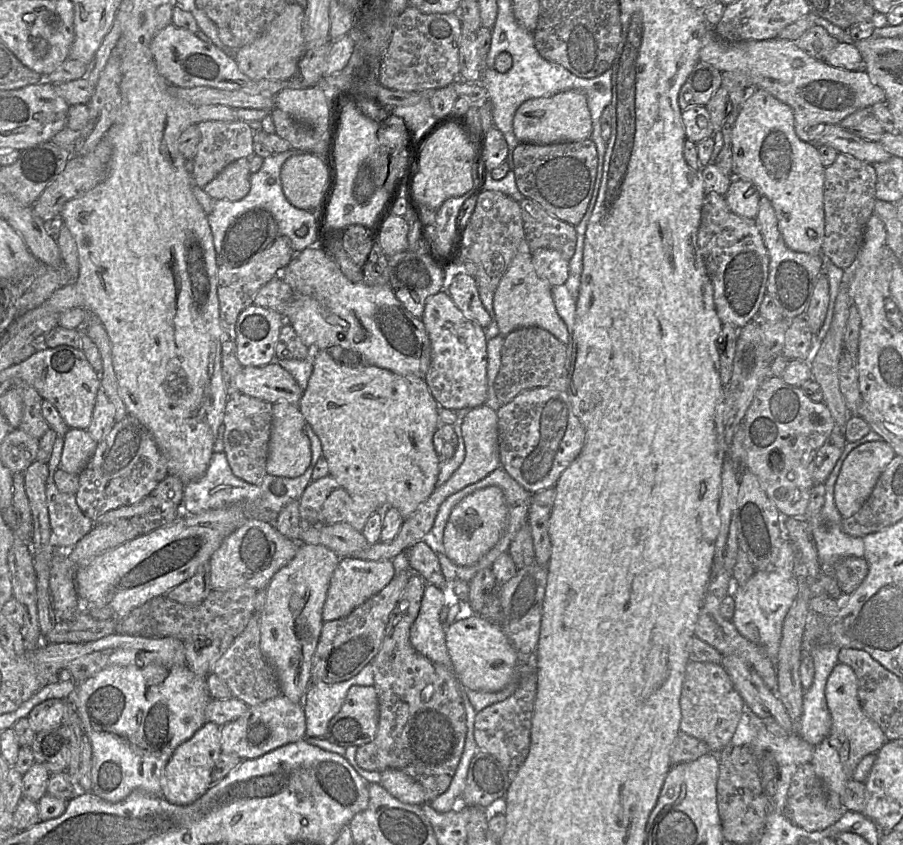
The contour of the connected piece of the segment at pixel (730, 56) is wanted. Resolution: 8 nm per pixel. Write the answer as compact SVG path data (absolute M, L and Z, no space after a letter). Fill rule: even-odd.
M708 27L699 52L699 61L707 62L721 72L740 71L749 78L752 89L763 89L788 105L793 110L795 133L800 140L807 143L815 143L827 125L839 124L850 114L870 108L876 103L886 103L883 89L870 79L864 69L849 71L831 66L825 60L810 56L791 40L773 38L763 41L727 42L718 37L713 27Z

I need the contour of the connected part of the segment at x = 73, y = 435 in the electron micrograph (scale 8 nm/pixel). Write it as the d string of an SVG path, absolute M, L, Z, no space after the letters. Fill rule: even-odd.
M69 429L64 436L64 448L60 460L60 468L69 474L80 474L93 456L98 442L88 430Z

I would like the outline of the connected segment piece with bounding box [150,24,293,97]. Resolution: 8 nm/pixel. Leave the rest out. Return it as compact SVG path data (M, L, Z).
M169 24L151 42L151 52L158 72L170 85L181 88L210 87L221 90L242 90L250 94L275 97L283 89L292 88L288 80L252 80L243 74L235 59L216 45L204 42L186 29Z

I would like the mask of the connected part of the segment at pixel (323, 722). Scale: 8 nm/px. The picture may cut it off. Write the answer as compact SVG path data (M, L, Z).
M368 663L354 677L334 684L310 683L303 700L306 737L324 737L330 720L339 712L352 686L373 686L374 674Z

